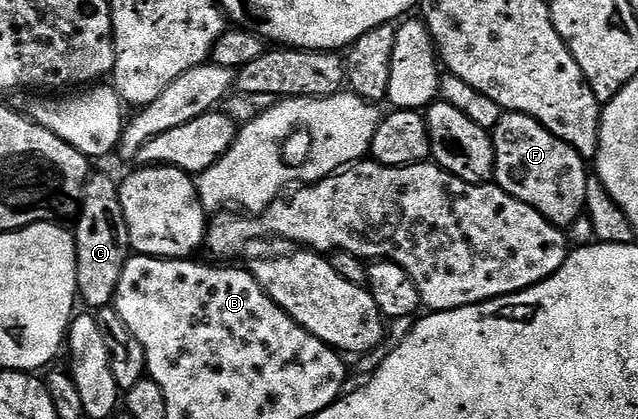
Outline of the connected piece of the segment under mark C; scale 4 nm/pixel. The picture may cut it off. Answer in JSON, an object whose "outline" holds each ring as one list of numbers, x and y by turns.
{"outline":[[91,174,84,189,82,211,79,213,76,226,73,228,75,243,76,281,78,282,77,298,86,302,90,309,108,307,113,304,120,273,130,260,132,248,128,221,124,221,124,209,120,209,119,180,110,175]]}

